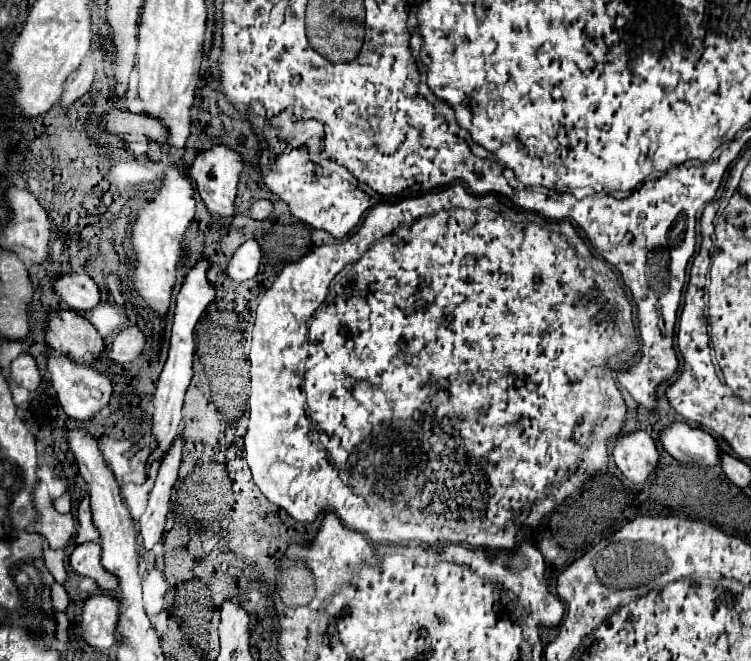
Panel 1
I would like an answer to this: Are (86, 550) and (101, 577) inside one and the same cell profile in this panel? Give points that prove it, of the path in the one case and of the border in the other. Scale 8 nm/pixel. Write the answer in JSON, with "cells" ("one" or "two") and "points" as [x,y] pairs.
{"cells":"one","points":[[89,560]]}

